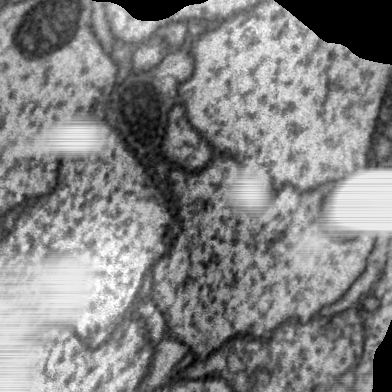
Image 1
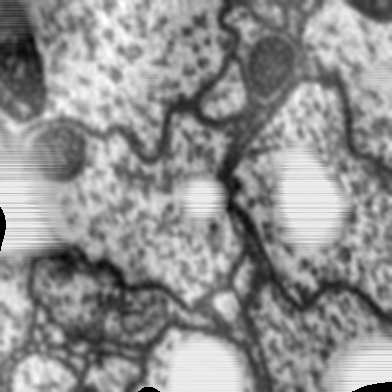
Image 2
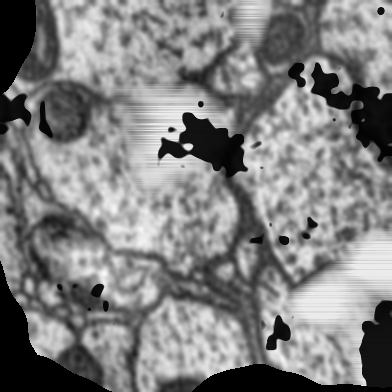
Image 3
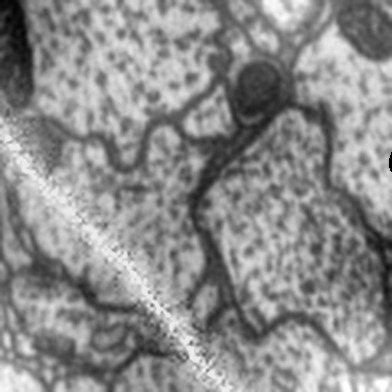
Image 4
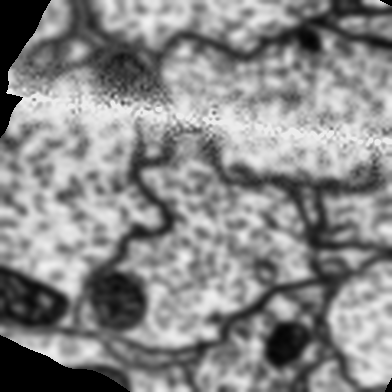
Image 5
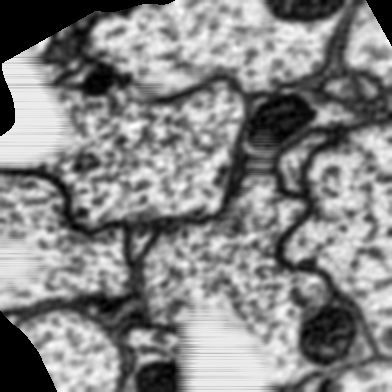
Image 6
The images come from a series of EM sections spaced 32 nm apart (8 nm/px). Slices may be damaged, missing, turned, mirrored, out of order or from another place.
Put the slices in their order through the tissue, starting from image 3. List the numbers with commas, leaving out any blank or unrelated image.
3, 4, 2, 1, 5, 6

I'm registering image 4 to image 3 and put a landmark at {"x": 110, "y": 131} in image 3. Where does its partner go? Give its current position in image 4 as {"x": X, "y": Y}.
{"x": 79, "y": 171}

